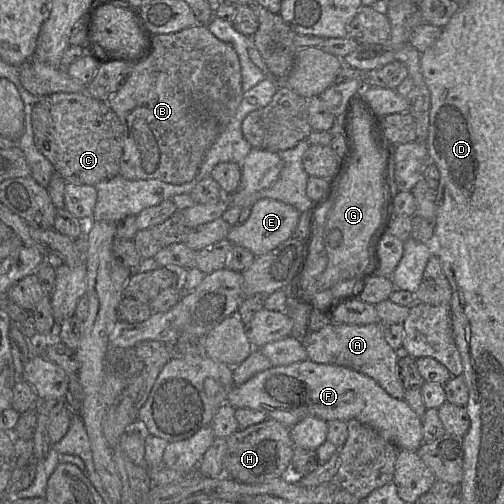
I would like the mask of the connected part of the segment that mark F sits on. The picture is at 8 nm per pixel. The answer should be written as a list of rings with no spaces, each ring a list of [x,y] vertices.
[[[306,359],[284,366],[273,366],[251,377],[245,383],[233,386],[227,403],[238,408],[261,411],[268,418],[275,419],[291,429],[306,417],[317,417],[325,421],[357,420],[376,430],[383,438],[398,446],[401,450],[416,451],[423,443],[422,419],[404,399],[390,396],[374,379],[345,366],[322,364]]]

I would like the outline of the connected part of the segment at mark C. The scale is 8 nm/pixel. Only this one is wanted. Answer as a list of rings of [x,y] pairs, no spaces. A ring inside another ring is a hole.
[[[57,92],[39,98],[32,109],[34,142],[67,183],[95,186],[119,175],[123,126],[107,104],[87,92]]]

